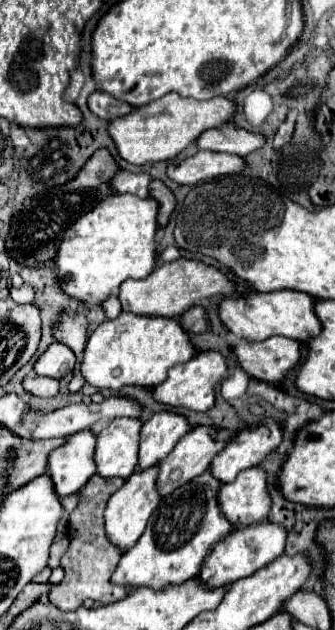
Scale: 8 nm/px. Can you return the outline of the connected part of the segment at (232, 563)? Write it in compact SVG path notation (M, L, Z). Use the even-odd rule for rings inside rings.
M263 521L263 523L257 523L257 525L235 529L231 535L227 535L225 539L221 539L213 547L211 555L203 563L203 569L199 573L199 579L205 581L211 587L231 585L237 579L249 577L255 571L263 569L273 559L277 559L285 551L285 541L287 541L287 531L285 531L285 527L281 523Z

